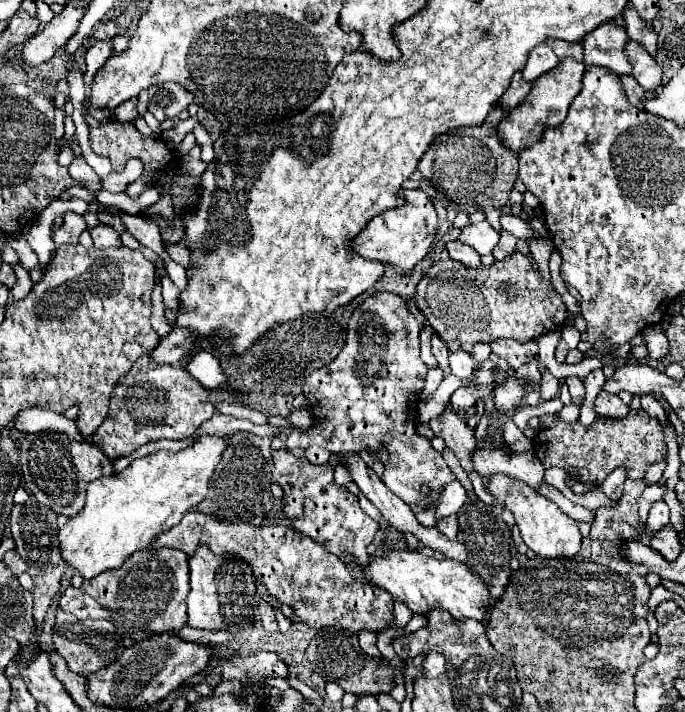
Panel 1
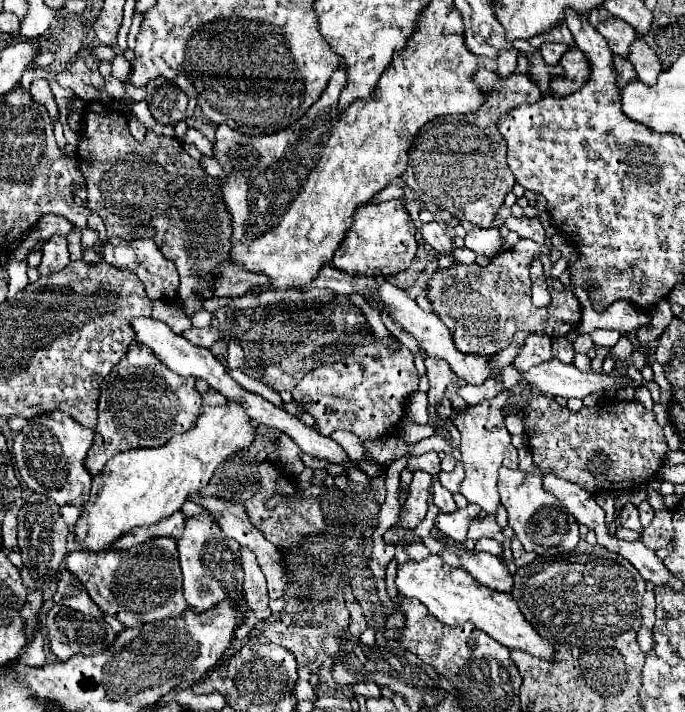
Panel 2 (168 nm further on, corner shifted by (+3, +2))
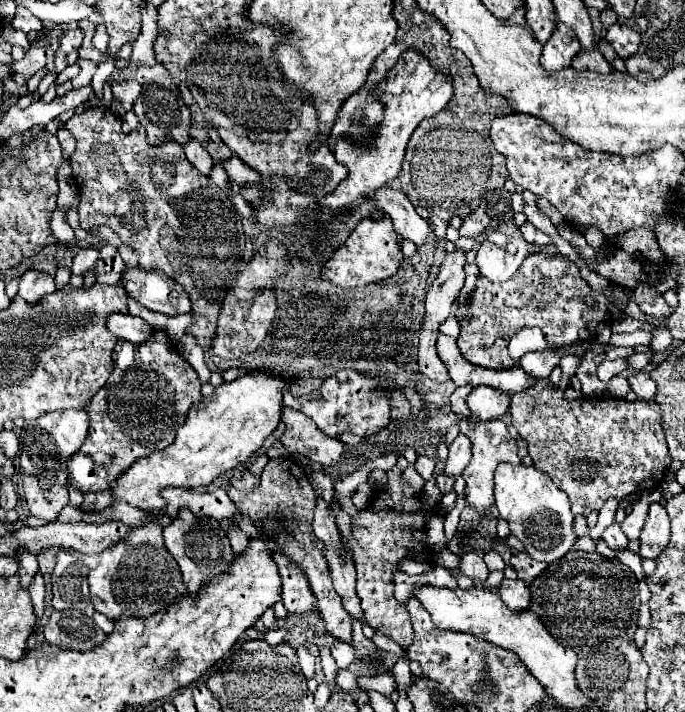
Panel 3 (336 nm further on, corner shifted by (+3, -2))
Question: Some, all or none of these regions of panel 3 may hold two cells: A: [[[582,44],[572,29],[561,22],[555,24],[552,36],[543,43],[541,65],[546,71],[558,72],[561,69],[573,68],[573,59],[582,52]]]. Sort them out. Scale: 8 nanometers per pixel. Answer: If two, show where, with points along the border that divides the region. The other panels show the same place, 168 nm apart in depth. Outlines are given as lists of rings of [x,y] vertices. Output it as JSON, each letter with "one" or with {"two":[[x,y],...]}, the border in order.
{"A":"one"}

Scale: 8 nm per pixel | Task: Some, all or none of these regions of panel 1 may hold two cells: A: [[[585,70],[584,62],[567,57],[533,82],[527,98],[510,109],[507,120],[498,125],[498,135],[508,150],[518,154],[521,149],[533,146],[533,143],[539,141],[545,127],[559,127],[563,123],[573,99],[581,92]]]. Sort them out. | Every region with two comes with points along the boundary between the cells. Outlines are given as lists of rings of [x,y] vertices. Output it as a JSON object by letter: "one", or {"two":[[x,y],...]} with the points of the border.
{"A":"one"}

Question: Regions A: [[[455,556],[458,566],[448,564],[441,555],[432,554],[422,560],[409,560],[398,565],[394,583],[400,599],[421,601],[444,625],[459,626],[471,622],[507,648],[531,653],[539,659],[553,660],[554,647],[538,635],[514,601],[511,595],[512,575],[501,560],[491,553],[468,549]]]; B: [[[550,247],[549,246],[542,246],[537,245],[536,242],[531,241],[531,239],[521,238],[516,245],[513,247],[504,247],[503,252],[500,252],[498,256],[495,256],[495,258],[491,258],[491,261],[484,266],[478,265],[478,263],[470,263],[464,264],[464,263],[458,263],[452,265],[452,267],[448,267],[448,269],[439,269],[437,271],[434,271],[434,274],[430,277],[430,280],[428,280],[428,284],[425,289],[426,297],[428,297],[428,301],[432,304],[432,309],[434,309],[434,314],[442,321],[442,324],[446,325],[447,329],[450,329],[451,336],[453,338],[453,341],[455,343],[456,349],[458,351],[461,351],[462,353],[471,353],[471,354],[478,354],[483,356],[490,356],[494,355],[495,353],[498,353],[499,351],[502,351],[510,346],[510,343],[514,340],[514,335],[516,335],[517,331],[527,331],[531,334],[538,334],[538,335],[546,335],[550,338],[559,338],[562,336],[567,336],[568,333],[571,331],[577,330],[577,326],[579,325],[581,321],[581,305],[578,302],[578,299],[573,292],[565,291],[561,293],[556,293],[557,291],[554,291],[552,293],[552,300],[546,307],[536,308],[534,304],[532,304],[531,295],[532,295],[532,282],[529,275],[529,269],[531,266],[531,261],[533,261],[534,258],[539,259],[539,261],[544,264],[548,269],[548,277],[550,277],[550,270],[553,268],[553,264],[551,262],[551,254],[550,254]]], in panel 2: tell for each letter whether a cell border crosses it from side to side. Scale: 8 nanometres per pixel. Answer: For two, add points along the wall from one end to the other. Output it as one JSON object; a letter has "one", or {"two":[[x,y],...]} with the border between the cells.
{"A":{"two":[[458,566],[490,588],[510,592]]},"B":"one"}

